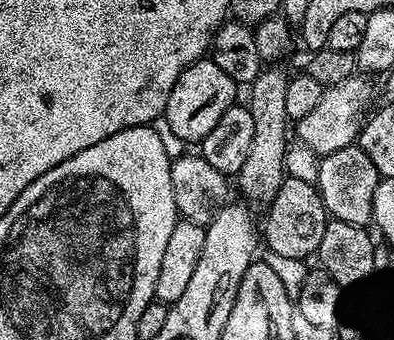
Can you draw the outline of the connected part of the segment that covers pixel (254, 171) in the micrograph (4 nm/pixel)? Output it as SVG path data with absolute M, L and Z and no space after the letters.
M281 64L266 65L248 87L247 105L255 120L255 133L247 160L243 163L241 171L235 175L235 186L237 182L242 196L246 198L242 199L253 208L268 208L271 200L275 200L275 192L279 192L287 176L285 153L291 145L291 120L287 116L287 84L291 74L283 67Z

